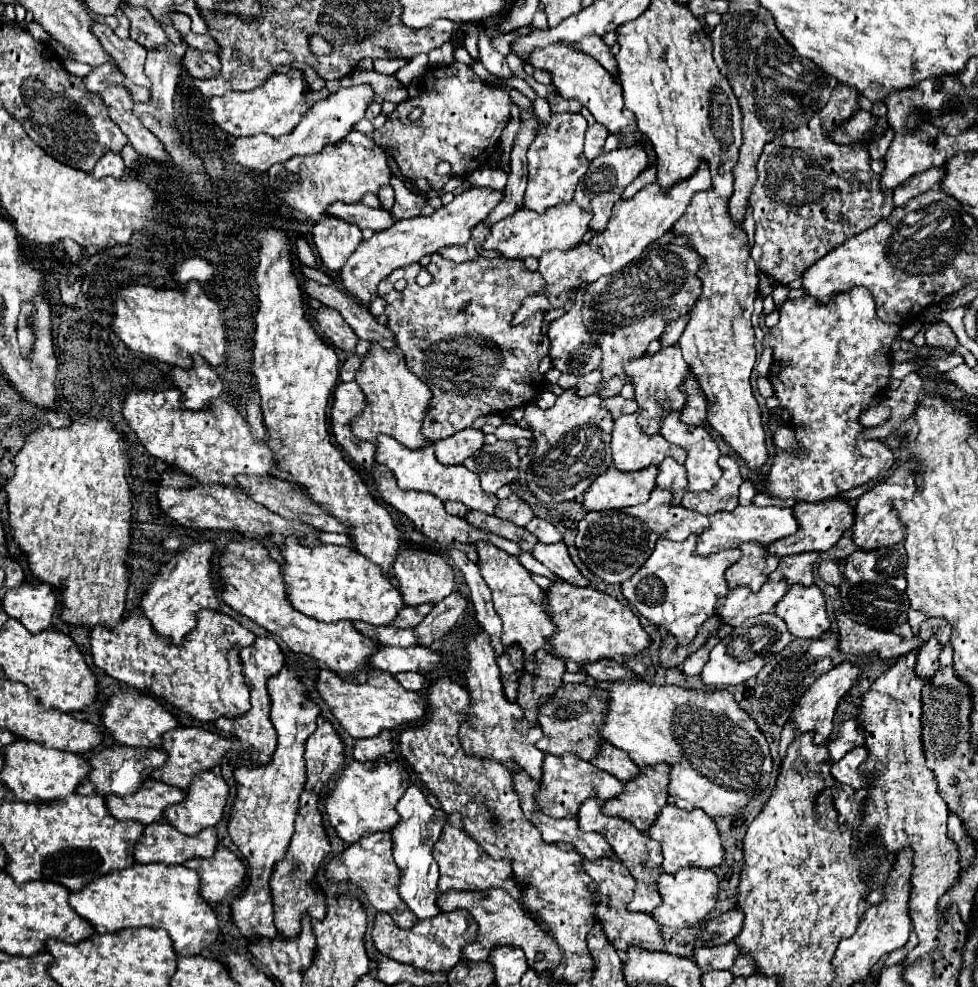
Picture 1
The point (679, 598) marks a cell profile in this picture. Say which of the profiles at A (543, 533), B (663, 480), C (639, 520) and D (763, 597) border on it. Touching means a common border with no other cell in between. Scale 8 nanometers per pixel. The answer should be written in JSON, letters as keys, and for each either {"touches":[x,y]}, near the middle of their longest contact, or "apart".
{"A":"apart","B":"apart","C":{"touches":[654,548]},"D":{"touches":[720,600]}}

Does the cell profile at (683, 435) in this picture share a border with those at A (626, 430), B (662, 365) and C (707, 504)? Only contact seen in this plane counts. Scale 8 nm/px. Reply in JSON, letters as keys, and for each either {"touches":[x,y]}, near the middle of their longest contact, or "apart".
{"A":{"touches":[675,444]},"B":{"touches":[671,409]},"C":{"touches":[715,483]}}

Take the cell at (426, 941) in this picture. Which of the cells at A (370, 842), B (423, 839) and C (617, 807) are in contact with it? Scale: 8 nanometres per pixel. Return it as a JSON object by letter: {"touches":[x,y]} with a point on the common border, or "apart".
{"A":{"touches":[396,922]},"B":{"touches":[430,917]},"C":"apart"}

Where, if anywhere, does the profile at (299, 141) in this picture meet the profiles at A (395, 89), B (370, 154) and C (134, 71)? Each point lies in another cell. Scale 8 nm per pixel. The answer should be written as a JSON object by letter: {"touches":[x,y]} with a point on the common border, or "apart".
{"A":{"touches":[361,83]},"B":{"touches":[308,154]},"C":"apart"}

